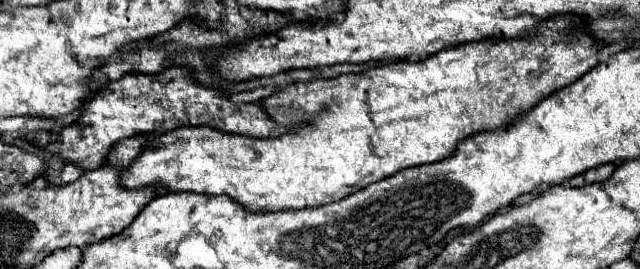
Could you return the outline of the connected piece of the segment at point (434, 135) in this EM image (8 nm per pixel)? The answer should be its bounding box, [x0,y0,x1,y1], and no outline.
[122,16,598,212]

